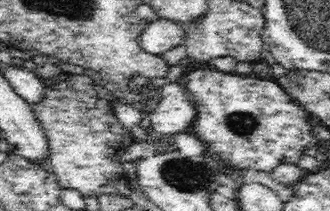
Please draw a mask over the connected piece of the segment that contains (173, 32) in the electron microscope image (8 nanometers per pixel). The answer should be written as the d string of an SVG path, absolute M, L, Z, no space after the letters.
M158 17L157 20L147 23L139 36L141 49L154 55L163 55L171 49L176 50L184 44L184 27L179 21Z

